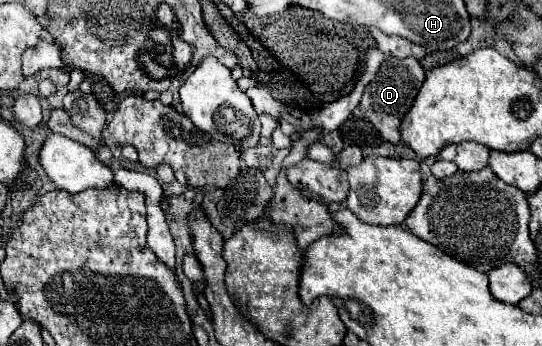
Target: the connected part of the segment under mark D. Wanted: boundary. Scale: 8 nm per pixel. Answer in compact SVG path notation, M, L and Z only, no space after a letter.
M386 58L376 78L366 86L360 108L384 140L392 144L400 142L400 120L406 114L406 110L412 106L412 100L418 94L422 82L424 82L424 70L416 58Z

